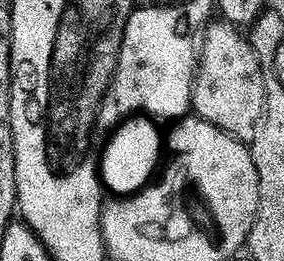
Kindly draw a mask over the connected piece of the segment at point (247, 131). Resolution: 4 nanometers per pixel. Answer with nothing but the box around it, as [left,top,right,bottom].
[191,18,267,142]

